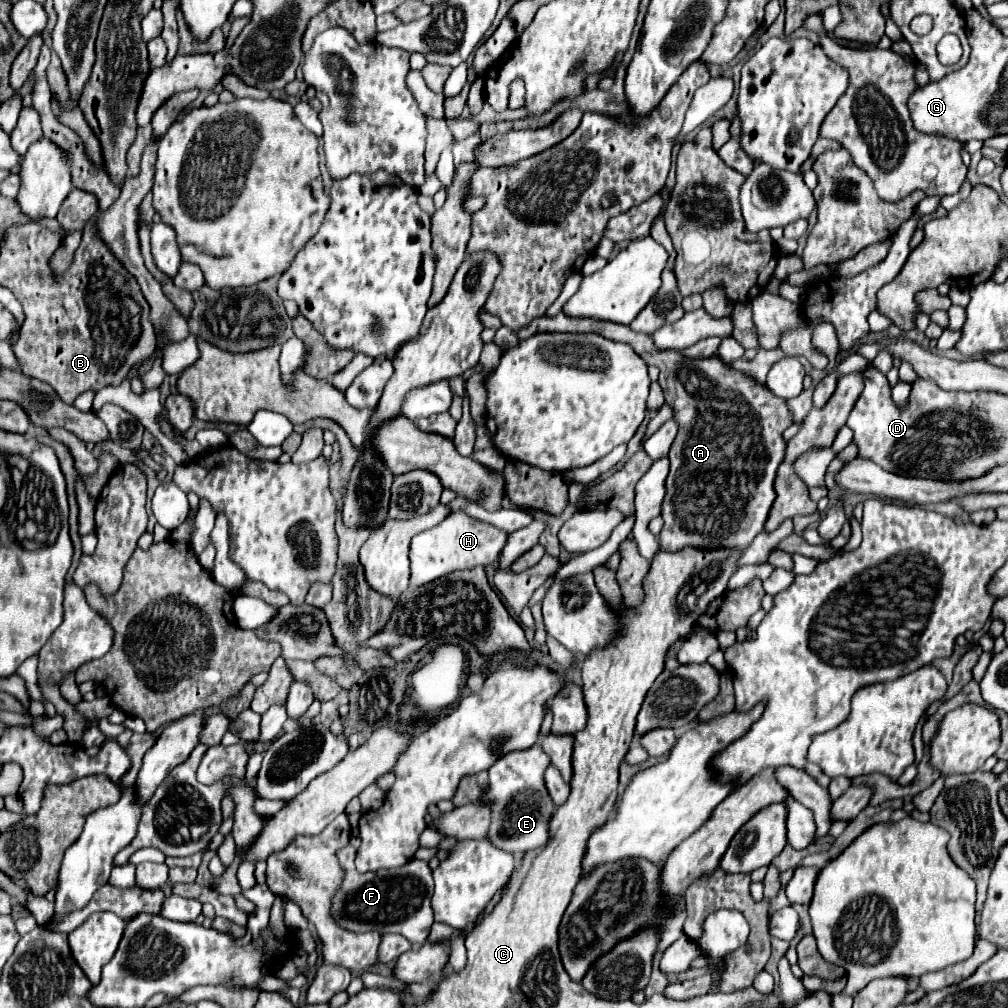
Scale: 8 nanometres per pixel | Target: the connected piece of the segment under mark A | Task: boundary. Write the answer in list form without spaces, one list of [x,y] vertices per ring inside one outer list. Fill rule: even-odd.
[[[564,312],[532,320],[528,328],[520,328],[520,340],[538,332],[594,332],[614,342],[630,344],[630,348],[660,368],[660,386],[666,404],[678,422],[678,436],[670,450],[670,474],[666,480],[666,498],[662,504],[664,528],[660,532],[660,548],[676,552],[686,546],[748,548],[754,536],[764,528],[770,506],[776,498],[774,478],[784,460],[786,442],[782,432],[792,424],[784,400],[776,400],[766,386],[727,367],[720,358],[688,360],[678,352],[654,352],[652,338],[634,332],[628,326],[604,320],[570,318]],[[702,378],[716,386],[704,386]]]

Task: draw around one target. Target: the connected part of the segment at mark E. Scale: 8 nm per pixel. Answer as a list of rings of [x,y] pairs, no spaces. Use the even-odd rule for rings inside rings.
[[[532,746],[522,752],[504,754],[488,770],[488,784],[480,796],[480,802],[492,812],[486,840],[494,848],[522,856],[524,852],[548,842],[548,824],[552,812],[556,810],[544,784],[544,772],[548,766],[550,758],[546,756],[546,752],[540,746]]]

